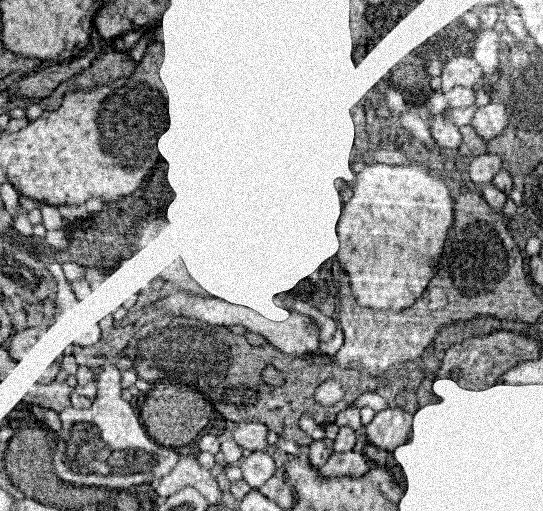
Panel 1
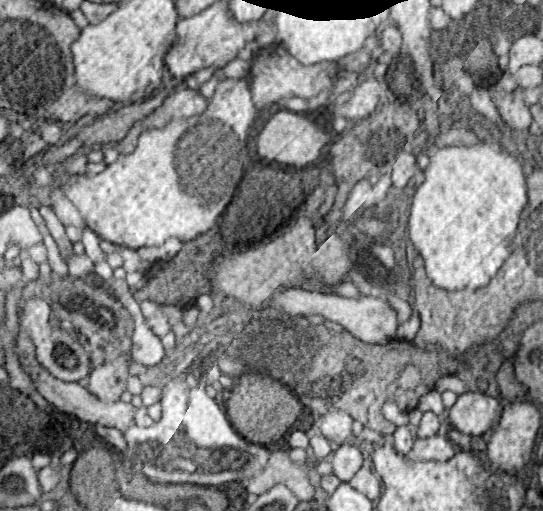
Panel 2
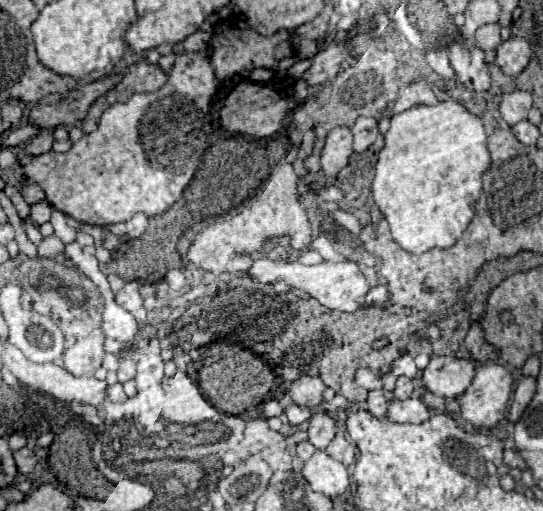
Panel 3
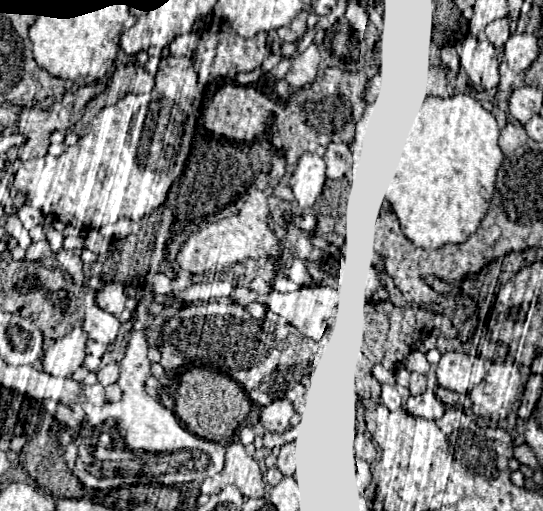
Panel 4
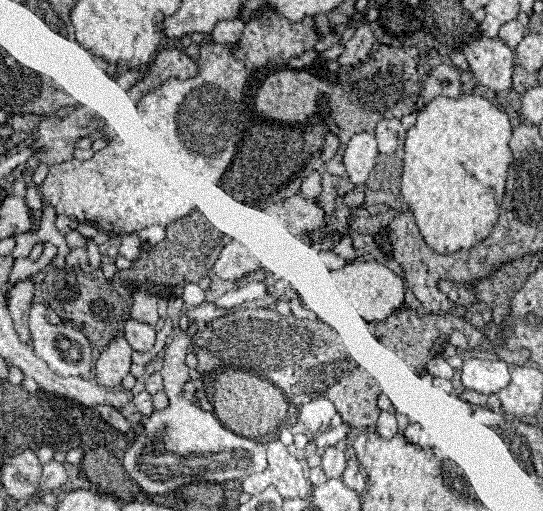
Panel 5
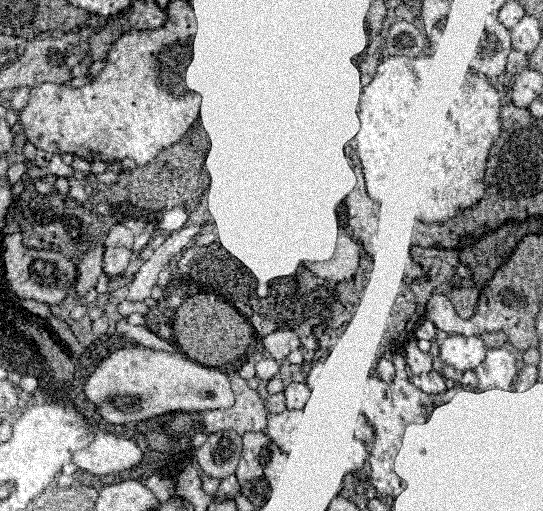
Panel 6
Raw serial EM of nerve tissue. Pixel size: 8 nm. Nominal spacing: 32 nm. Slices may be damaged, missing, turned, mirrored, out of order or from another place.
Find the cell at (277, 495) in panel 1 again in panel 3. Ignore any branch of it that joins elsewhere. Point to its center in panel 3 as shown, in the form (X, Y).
(341, 449)

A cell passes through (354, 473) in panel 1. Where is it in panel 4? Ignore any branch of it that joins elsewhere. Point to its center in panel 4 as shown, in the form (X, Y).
(427, 407)

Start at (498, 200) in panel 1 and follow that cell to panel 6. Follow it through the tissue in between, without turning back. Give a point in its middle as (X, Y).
(539, 109)

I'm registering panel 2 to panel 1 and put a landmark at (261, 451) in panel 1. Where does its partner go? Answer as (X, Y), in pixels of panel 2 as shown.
(348, 444)

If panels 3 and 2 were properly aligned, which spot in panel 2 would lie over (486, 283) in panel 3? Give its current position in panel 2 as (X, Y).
(518, 323)

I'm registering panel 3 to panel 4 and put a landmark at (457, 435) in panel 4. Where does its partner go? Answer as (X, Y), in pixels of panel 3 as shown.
(445, 438)

